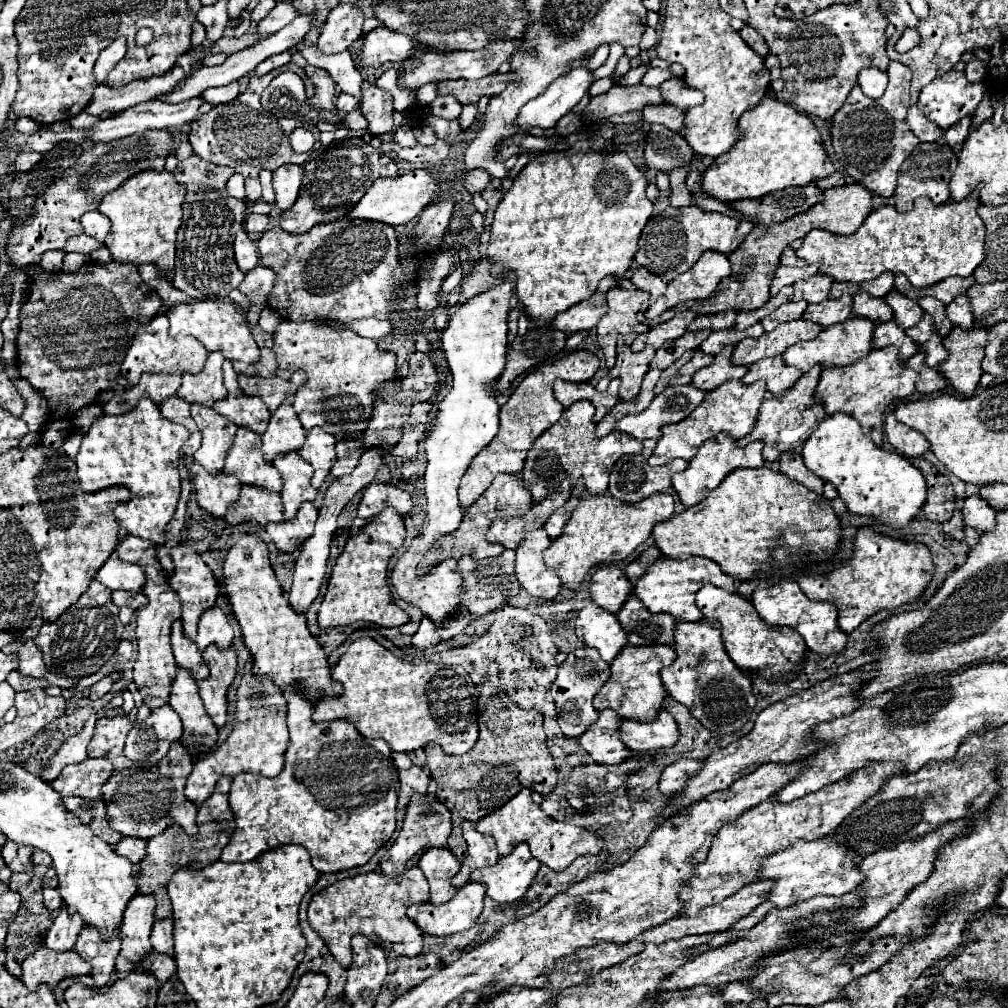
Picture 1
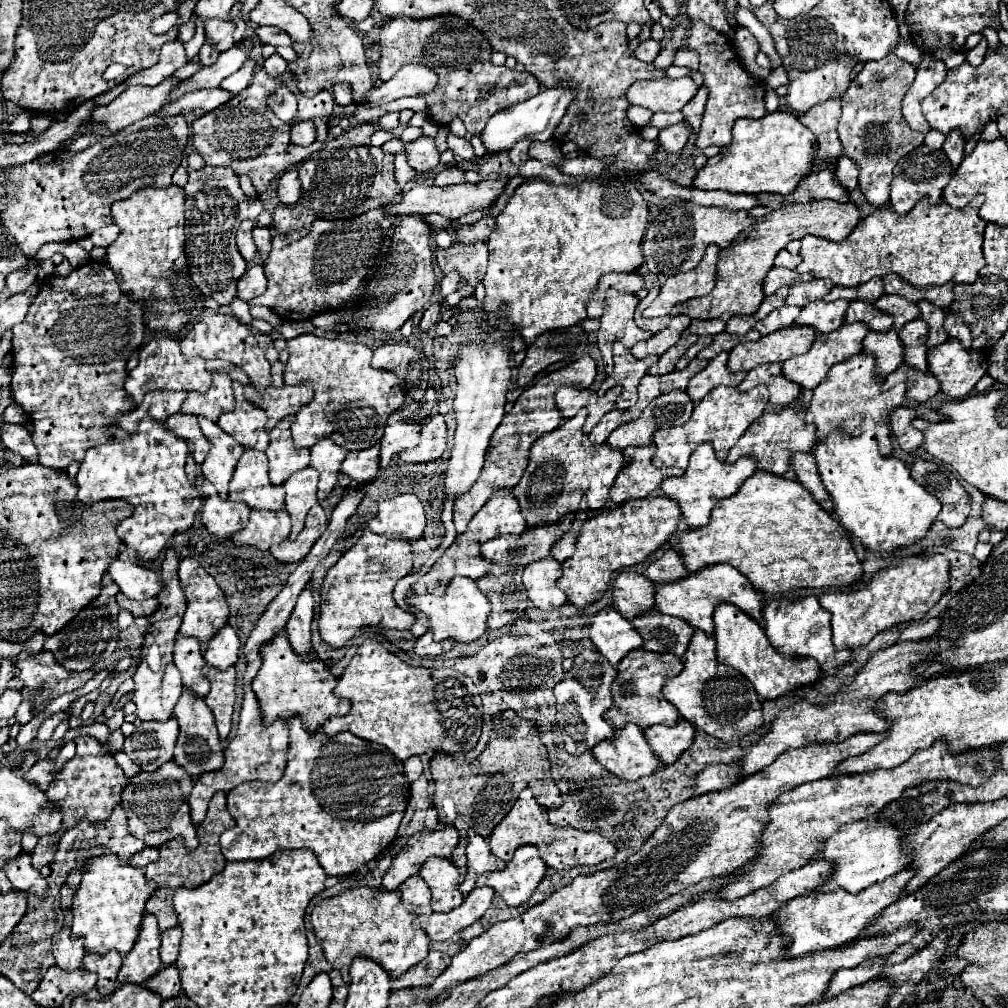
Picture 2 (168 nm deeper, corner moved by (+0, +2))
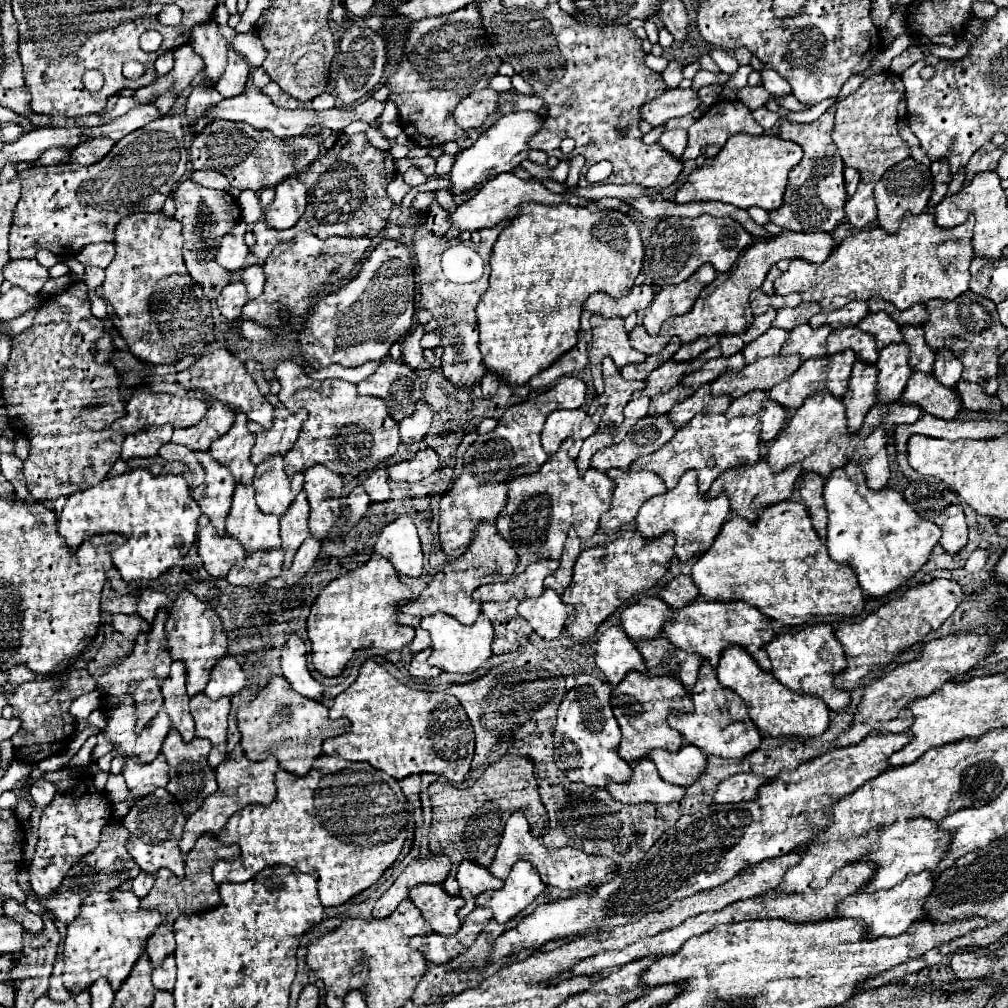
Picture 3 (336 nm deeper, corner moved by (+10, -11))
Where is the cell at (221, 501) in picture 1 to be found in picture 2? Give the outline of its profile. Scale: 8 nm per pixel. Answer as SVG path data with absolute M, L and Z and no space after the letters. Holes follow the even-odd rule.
M218 495L206 497L202 503L202 523L218 539L226 541L248 523L250 509L242 503L222 499Z

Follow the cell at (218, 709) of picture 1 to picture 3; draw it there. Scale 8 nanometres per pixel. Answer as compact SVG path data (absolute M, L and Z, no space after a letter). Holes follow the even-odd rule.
M198 692L190 698L190 712L196 722L196 734L212 742L208 754L208 764L216 768L222 758L226 758L226 730L228 730L228 710L230 698L212 700L204 692Z

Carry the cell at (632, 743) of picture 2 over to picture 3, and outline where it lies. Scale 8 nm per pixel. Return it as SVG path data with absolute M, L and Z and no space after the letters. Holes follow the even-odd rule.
M650 758L634 760L632 778L622 784L610 782L606 786L606 790L624 804L640 804L640 802L668 804L668 802L678 802L684 796L682 786L668 784L660 778L660 774Z

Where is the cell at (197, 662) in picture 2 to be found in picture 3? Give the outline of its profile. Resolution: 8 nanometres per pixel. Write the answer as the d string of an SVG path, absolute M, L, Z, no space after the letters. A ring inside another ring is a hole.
M174 660L170 676L162 684L164 708L172 720L172 726L188 742L194 738L194 718L188 708L190 696L186 694L186 666L182 660Z

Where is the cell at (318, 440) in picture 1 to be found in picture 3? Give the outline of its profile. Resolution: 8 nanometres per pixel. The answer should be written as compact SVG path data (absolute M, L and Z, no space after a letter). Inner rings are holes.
M314 464L304 470L304 492L310 502L308 526L318 540L330 536L330 530L340 516L340 504L330 500L342 496L342 486L342 476L322 464Z

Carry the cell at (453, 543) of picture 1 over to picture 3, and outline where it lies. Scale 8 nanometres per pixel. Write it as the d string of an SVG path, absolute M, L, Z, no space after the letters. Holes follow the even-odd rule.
M480 522L474 530L474 538L472 538L466 554L462 554L460 558L450 562L450 566L446 566L442 572L436 572L432 576L430 584L420 594L422 612L418 612L418 614L426 616L426 614L434 614L434 612L444 612L448 616L454 616L462 624L472 624L480 612L480 604L474 602L474 598L472 598L474 588L478 588L482 584L482 580L490 574L508 574L512 564L516 568L516 558L518 556L516 556L514 546L510 546L502 538L502 534L496 530L496 524Z

